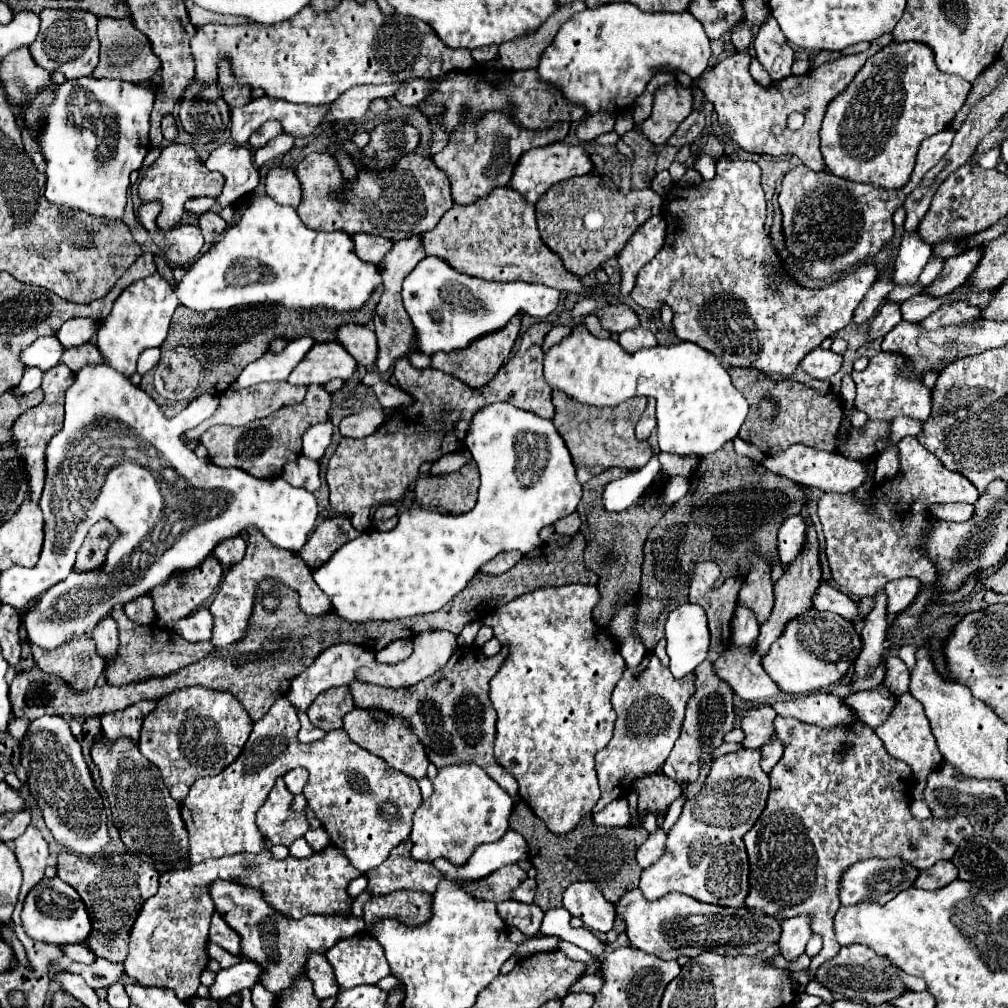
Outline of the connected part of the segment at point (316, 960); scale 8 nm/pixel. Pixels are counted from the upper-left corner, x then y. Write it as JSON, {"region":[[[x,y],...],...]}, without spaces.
{"region":[[[308,954],[306,976],[314,982],[314,992],[320,1000],[336,996],[340,992],[340,986],[332,974],[332,966],[324,954]]]}

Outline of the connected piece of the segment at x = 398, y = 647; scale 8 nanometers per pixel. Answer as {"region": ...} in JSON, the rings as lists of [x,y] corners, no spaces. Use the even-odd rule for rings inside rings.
{"region":[[[400,638],[390,642],[386,648],[382,648],[380,652],[376,652],[376,660],[382,664],[396,664],[396,662],[404,662],[410,654],[412,654],[414,646],[412,640],[408,638]]]}

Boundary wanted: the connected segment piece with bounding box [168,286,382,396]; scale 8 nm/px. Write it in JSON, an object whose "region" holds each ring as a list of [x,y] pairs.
{"region":[[[382,286],[376,288],[376,292],[372,294],[372,298],[368,300],[368,306],[364,306],[358,312],[346,312],[346,314],[336,314],[336,312],[328,312],[328,310],[314,310],[314,312],[294,312],[288,310],[284,306],[274,306],[272,304],[256,304],[256,306],[242,306],[242,308],[232,308],[228,312],[194,312],[186,306],[178,306],[178,310],[172,316],[172,324],[170,324],[170,334],[168,340],[178,340],[182,346],[194,350],[194,356],[198,358],[198,362],[204,368],[206,380],[204,384],[208,386],[208,394],[222,394],[236,378],[238,374],[254,360],[258,360],[260,356],[266,354],[268,344],[274,338],[286,338],[286,340],[294,340],[300,336],[316,336],[322,342],[328,340],[324,338],[326,328],[334,328],[338,324],[368,324],[374,318],[374,310],[376,310],[376,302],[380,302],[382,296]]]}

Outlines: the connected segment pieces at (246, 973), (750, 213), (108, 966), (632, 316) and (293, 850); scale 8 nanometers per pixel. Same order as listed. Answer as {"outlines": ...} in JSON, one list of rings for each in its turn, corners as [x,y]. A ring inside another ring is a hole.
{"outlines":[[[[240,960],[240,964],[220,970],[216,974],[214,984],[210,986],[210,996],[214,1000],[228,998],[230,994],[236,994],[244,988],[252,988],[256,984],[256,978],[260,976],[260,968],[254,962]]],[[[729,158],[719,160],[717,165],[722,168],[716,168],[712,180],[706,180],[700,186],[674,188],[666,198],[662,208],[670,218],[666,244],[656,258],[638,272],[630,296],[636,304],[652,312],[660,312],[660,304],[668,302],[674,312],[678,338],[700,342],[702,348],[718,356],[724,368],[756,368],[764,374],[782,374],[788,378],[808,352],[852,322],[854,310],[876,282],[878,272],[872,264],[862,264],[854,274],[840,278],[834,286],[822,290],[796,286],[782,270],[776,250],[764,234],[766,200],[759,166],[753,161]]],[[[98,958],[94,964],[72,962],[66,970],[74,972],[74,974],[80,974],[86,980],[86,984],[94,990],[110,988],[112,984],[120,982],[122,976],[124,976],[124,966],[116,964],[116,962],[108,962],[106,958]]],[[[620,303],[616,305],[607,305],[602,312],[598,312],[598,318],[604,328],[614,330],[616,334],[628,330],[628,328],[638,328],[640,318],[630,306]],[[618,310],[618,312],[616,311]]],[[[298,838],[298,840],[290,846],[290,854],[296,856],[296,858],[310,858],[312,854],[316,854],[316,850],[314,850],[304,838]]]]}

